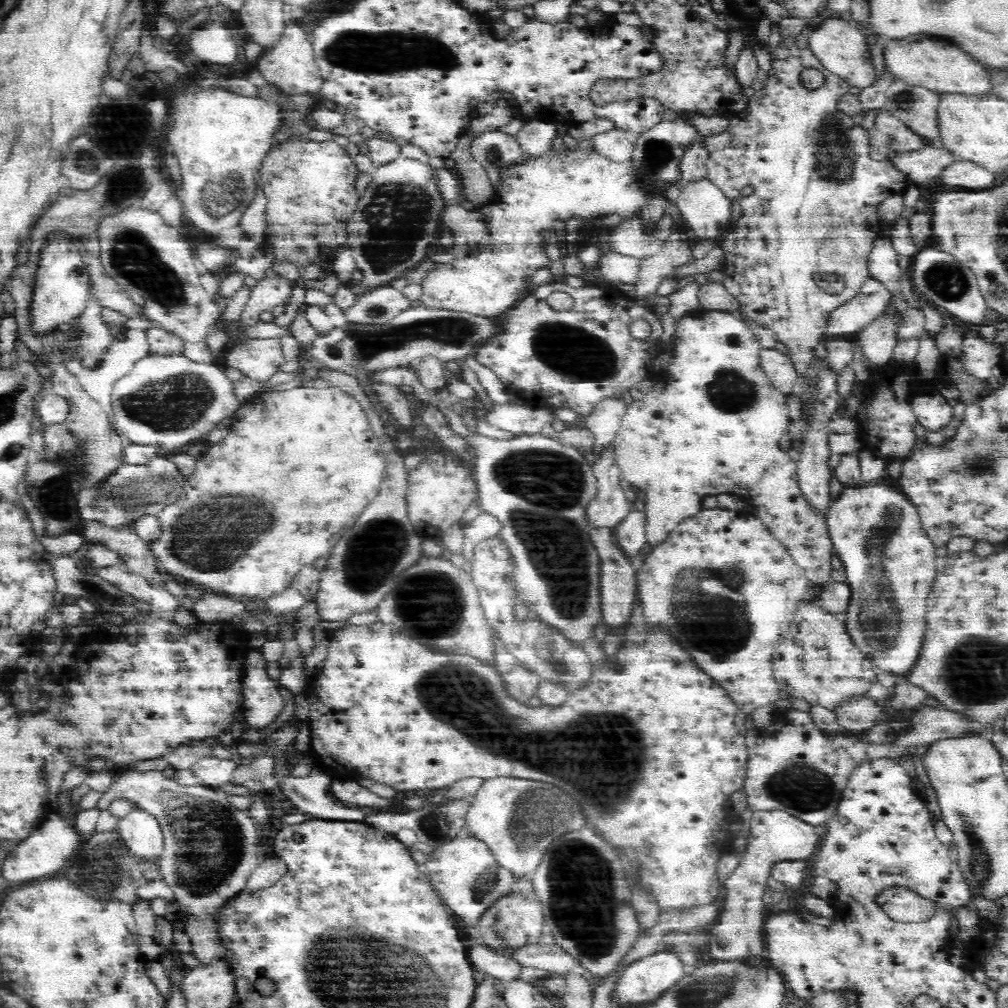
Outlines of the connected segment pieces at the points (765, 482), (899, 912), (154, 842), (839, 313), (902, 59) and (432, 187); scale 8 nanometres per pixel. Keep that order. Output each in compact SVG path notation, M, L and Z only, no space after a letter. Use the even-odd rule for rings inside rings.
M696 309L691 314L675 320L676 331L672 335L671 348L665 353L665 368L667 375L662 384L656 384L652 387L642 400L629 400L626 414L622 417L620 428L616 432L614 442L612 444L612 453L620 476L627 480L633 486L638 494L644 495L644 500L639 507L644 511L644 536L646 542L654 548L662 541L665 541L670 533L687 518L696 516L701 510L706 496L718 496L718 494L735 494L744 498L747 508L754 511L755 515L766 525L771 533L783 543L790 551L792 558L796 564L804 570L805 575L810 578L810 582L814 584L826 584L832 582L832 564L830 558L834 556L834 543L829 533L826 511L818 510L815 506L808 503L808 498L802 494L797 479L797 462L794 462L787 453L787 429L788 424L793 419L795 411L793 398L785 393L780 392L767 378L766 373L760 367L759 352L761 346L756 342L754 334L748 329L745 320L739 315L728 311L715 311L708 309Z
M884 890L877 902L882 910L896 922L922 922L932 916L932 901L925 901L908 890Z
M138 807L118 820L114 831L118 833L128 853L141 864L146 860L156 861L163 853L162 829L158 821Z
M870 278L864 282L857 296L836 306L828 314L826 328L824 328L826 336L856 336L862 328L891 306L892 296L892 291L887 284Z
M922 36L902 38L900 42L885 40L878 48L878 55L885 60L885 66L897 78L903 78L912 84L920 84L943 95L949 94L988 94L992 90L992 82L984 64L974 60L960 46L938 38L938 36Z
M396 158L373 169L372 176L366 194L360 197L360 206L347 225L348 246L364 277L353 286L355 296L386 282L390 284L402 274L411 274L410 270L431 257L434 244L443 241L441 215L446 204L436 168L414 158Z

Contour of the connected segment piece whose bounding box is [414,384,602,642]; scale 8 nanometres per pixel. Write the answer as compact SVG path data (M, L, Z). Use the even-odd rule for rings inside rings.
M415 384L414 392L418 400L426 402L428 406L440 411L440 414L444 415L446 419L446 425L450 427L452 433L462 437L464 443L467 446L471 446L475 450L475 460L473 467L473 474L478 485L479 498L475 510L485 511L494 516L497 516L500 519L500 522L504 524L504 528L499 534L504 542L507 542L507 545L510 547L512 554L514 555L516 561L516 582L518 586L516 587L516 592L518 592L518 600L526 600L522 602L524 604L532 604L528 606L528 612L532 614L538 614L540 618L543 618L546 622L549 622L552 626L563 630L563 633L567 635L568 638L572 640L577 640L578 642L583 642L586 638L593 637L593 627L597 623L601 623L602 614L601 614L601 598L600 598L600 585L598 585L598 578L600 578L600 561L598 561L598 555L596 555L596 549L592 547L590 543L590 530L592 527L589 524L586 516L586 510L588 504L591 502L594 497L596 497L596 479L593 475L593 469L591 465L591 459L588 458L583 452L570 448L570 445L564 445L563 443L558 444L557 440L552 439L550 436L547 436L546 433L538 435L517 435L516 438L507 441L496 440L486 436L486 434L480 434L480 432L472 432L468 430L468 426L464 423L461 415L458 415L452 408L446 405L443 395L430 392L426 387Z

